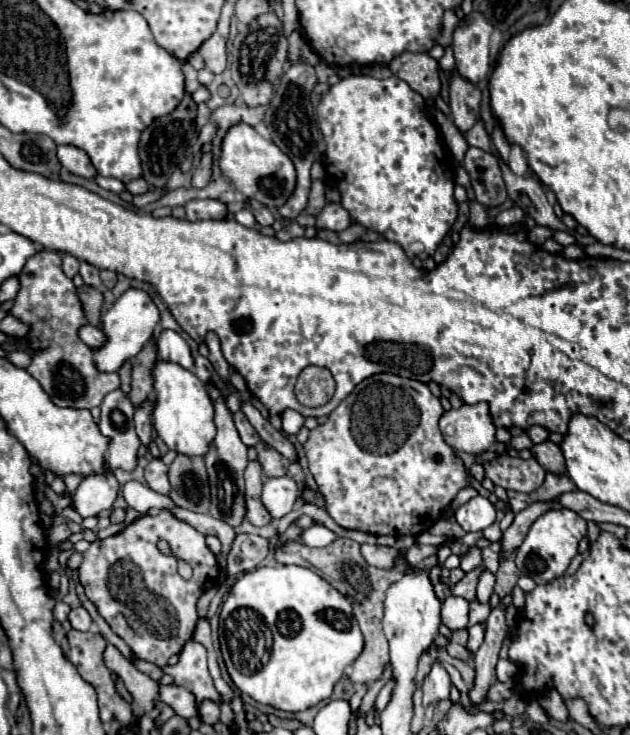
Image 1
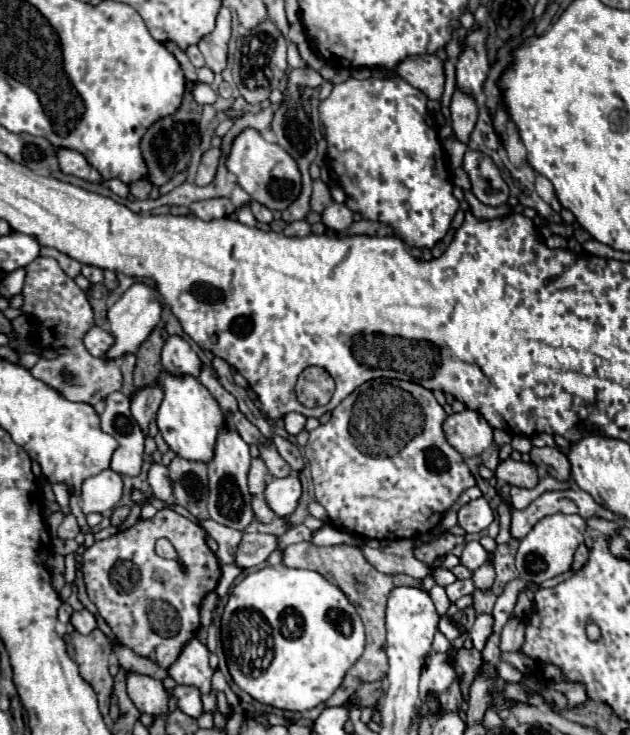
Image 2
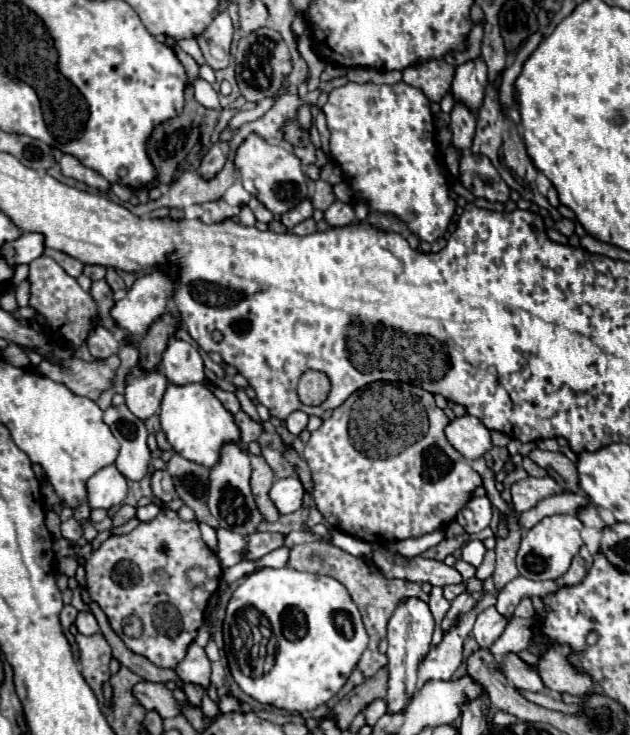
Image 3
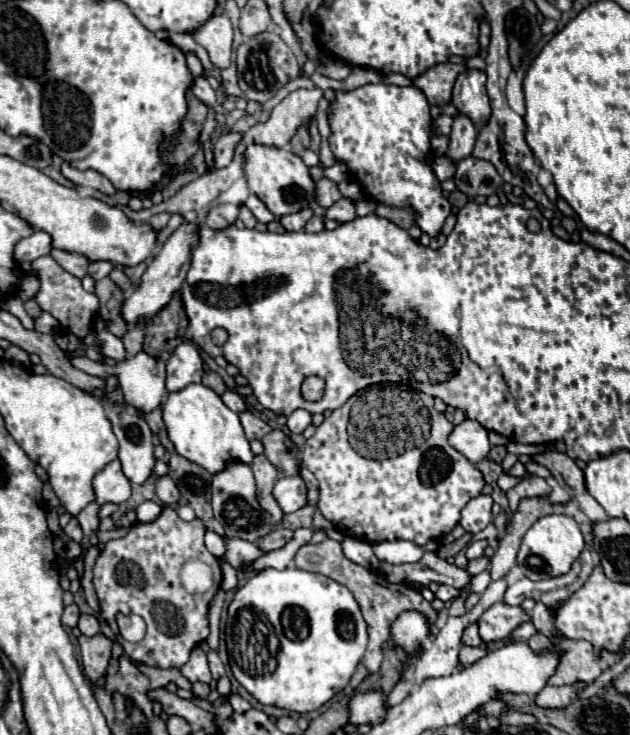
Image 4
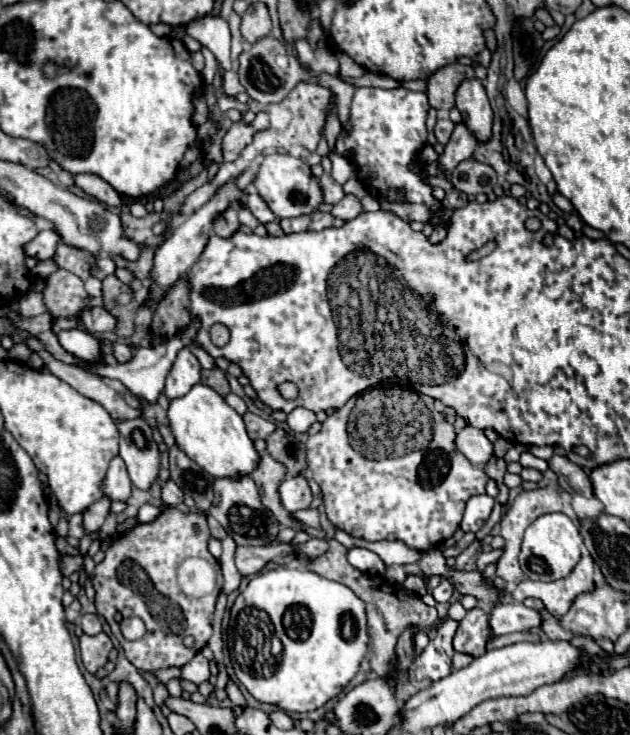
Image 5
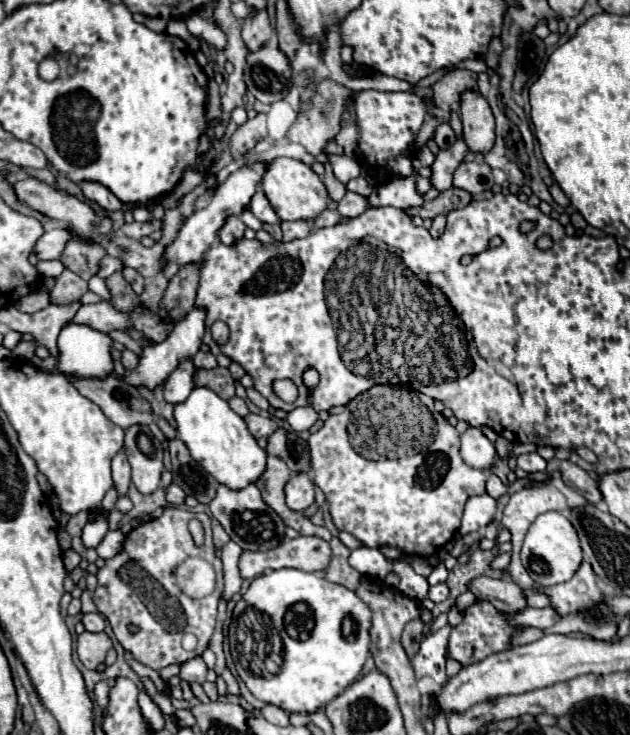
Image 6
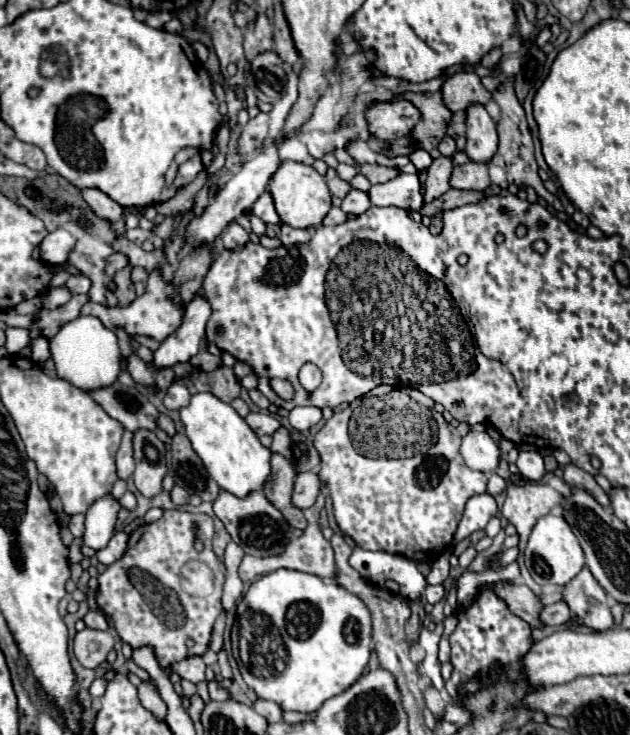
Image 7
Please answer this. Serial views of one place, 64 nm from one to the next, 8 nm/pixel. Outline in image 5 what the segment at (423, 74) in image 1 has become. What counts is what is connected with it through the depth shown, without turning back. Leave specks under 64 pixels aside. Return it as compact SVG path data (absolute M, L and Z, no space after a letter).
M448 64L436 70L426 78L428 84L428 102L436 110L450 110L454 106L454 90L464 78L472 78L474 70L472 66L462 66L462 64Z

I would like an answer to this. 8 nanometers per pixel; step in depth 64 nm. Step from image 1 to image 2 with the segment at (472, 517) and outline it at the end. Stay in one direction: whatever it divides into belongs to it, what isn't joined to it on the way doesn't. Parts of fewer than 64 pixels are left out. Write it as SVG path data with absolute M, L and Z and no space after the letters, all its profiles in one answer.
M486 498L470 500L458 510L458 524L466 532L482 532L492 524L492 520L494 520L494 512Z

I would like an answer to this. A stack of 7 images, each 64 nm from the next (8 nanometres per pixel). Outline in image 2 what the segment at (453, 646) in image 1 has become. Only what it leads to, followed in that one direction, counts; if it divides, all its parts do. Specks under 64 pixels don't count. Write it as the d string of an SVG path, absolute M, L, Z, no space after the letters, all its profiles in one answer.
M462 646L462 648L454 648L454 650L452 650L452 656L454 656L458 668L464 672L464 678L462 678L460 688L462 688L462 694L466 696L466 694L468 694L468 686L472 684L472 680L474 680L478 668L480 668L480 664L482 664L482 656L480 656L478 650L474 650L474 648L464 648L464 646Z

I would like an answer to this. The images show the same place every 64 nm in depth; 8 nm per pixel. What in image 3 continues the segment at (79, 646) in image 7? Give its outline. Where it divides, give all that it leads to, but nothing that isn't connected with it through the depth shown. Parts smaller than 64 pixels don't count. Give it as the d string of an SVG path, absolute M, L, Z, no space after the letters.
M96 632L92 636L76 634L76 644L80 646L82 676L88 682L88 686L94 690L100 708L106 708L104 684L110 680L110 670L108 670L108 662L112 658L110 646L102 632Z

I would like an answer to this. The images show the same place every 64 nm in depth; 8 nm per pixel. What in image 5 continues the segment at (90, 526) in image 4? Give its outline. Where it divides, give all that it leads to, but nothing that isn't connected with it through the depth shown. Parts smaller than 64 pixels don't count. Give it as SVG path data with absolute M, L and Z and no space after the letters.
M102 498L82 512L82 524L84 524L86 534L94 534L104 524L104 518L108 516L108 504L110 500Z

